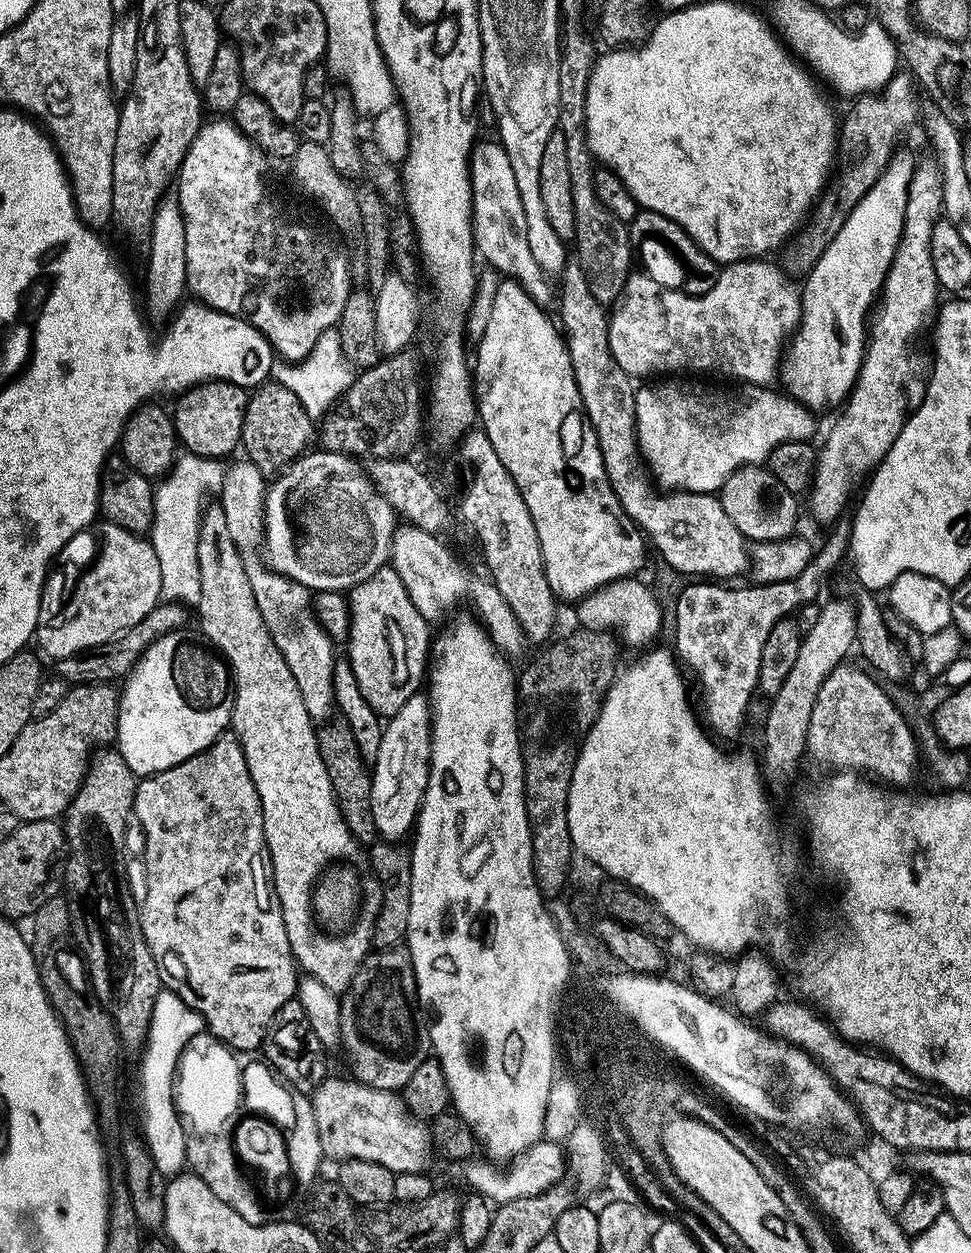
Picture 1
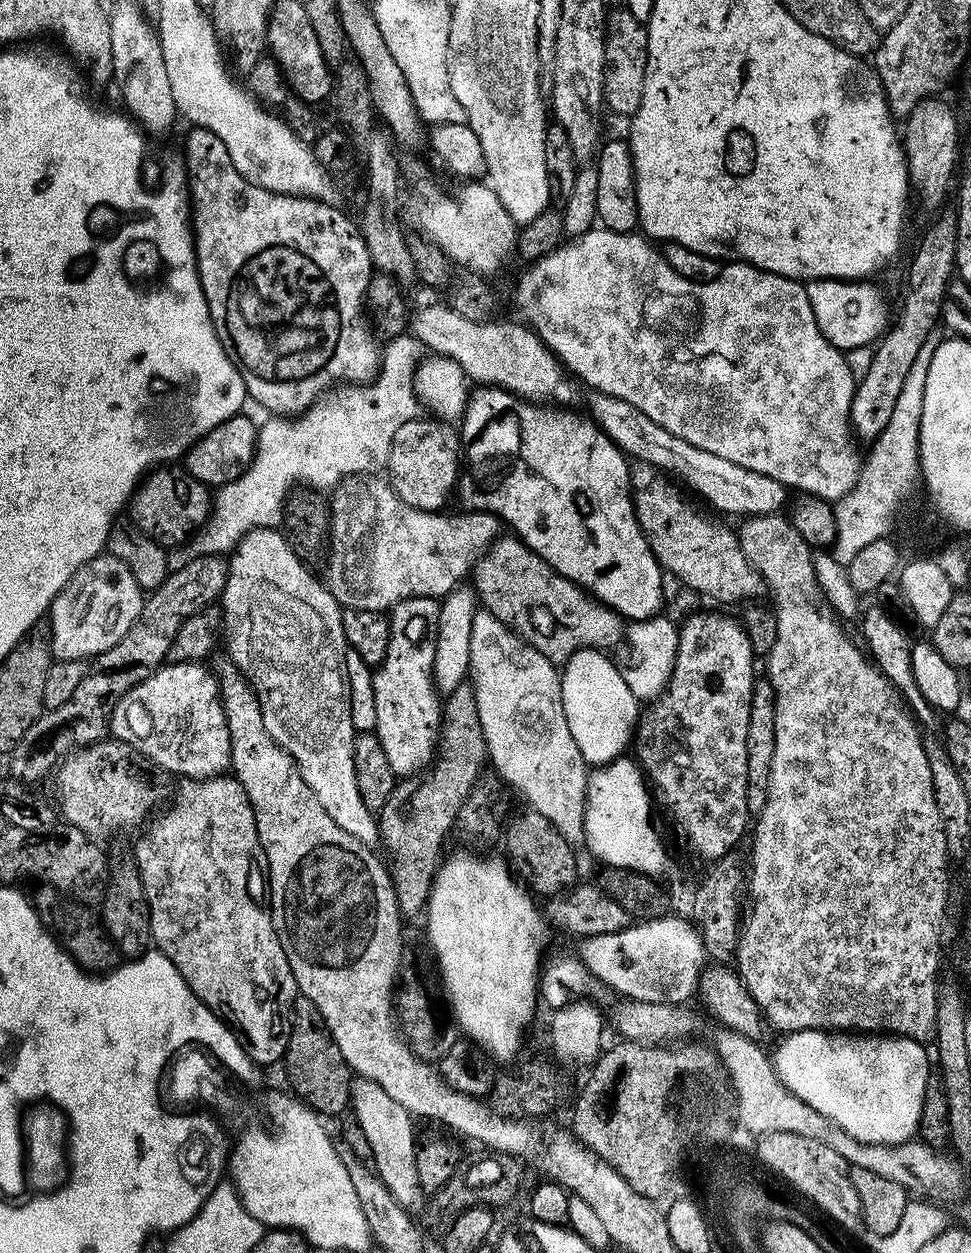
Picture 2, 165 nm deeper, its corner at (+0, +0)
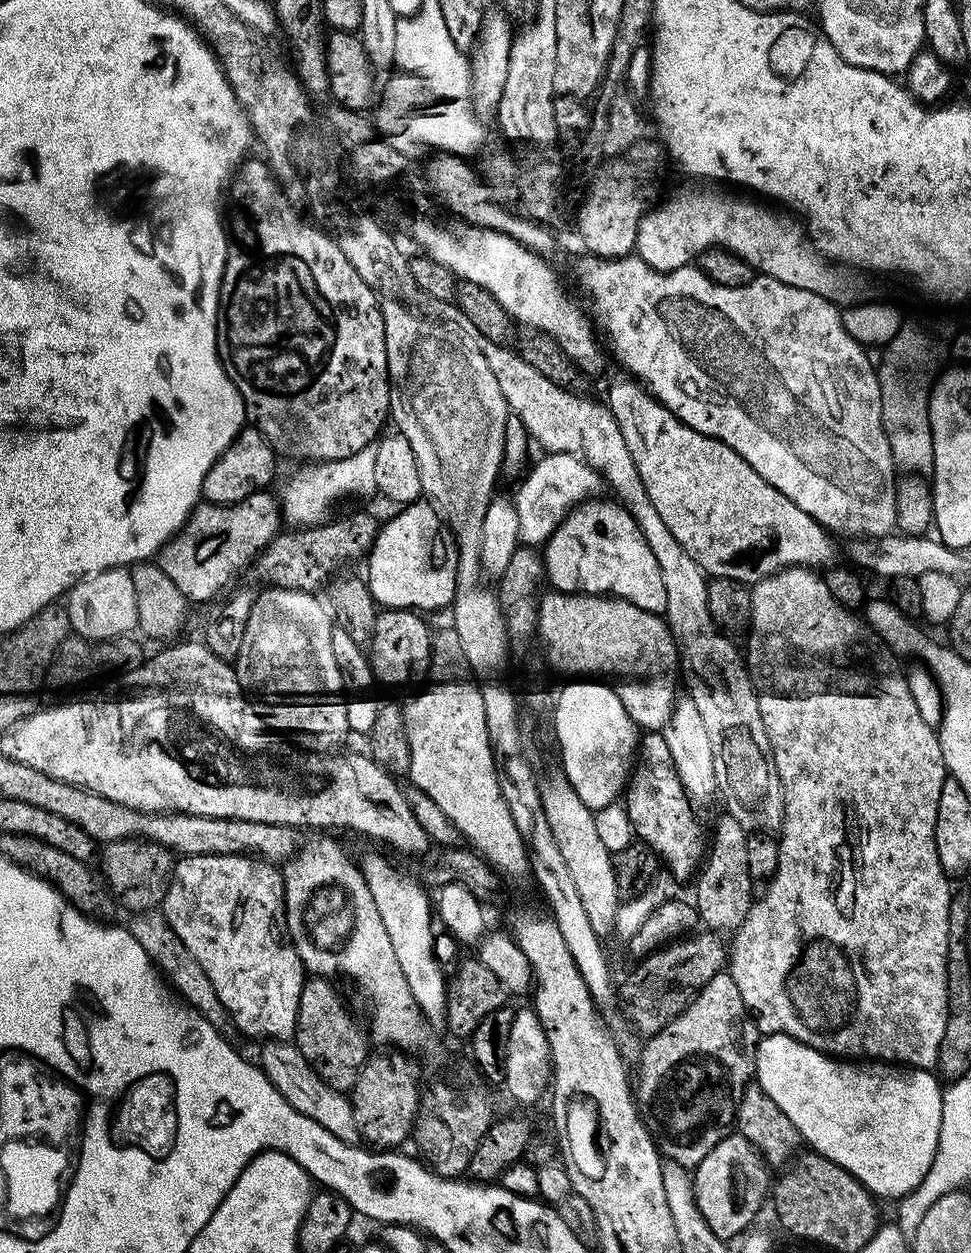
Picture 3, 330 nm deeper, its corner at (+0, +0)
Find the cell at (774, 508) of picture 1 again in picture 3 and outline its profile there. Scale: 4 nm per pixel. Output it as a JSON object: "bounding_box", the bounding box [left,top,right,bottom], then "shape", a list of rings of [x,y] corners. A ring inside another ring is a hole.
{"bounding_box":[726,566,954,1070],"shape":[[[799,566],[783,568],[781,572],[776,572],[772,576],[767,576],[764,580],[760,580],[757,584],[751,585],[751,590],[752,627],[746,633],[746,641],[748,640],[746,663],[748,671],[752,673],[752,685],[756,687],[758,710],[762,710],[762,722],[766,726],[768,737],[770,738],[772,762],[775,764],[778,770],[778,778],[782,782],[782,790],[784,791],[784,823],[778,833],[780,857],[777,862],[777,870],[773,873],[771,879],[767,881],[766,887],[768,889],[765,890],[764,897],[761,900],[759,897],[753,903],[749,913],[746,914],[744,924],[735,930],[734,937],[736,938],[733,942],[730,942],[730,955],[727,957],[726,970],[738,985],[738,991],[742,994],[742,1002],[754,1017],[756,1026],[760,1029],[761,1033],[771,1034],[777,1032],[783,1036],[789,1036],[833,1058],[871,1058],[876,1062],[895,1062],[900,1066],[911,1066],[925,1070],[935,1069],[938,1050],[942,1046],[942,1034],[946,1034],[946,1018],[948,1017],[948,915],[950,914],[950,906],[954,899],[952,888],[948,885],[950,877],[939,864],[938,850],[935,848],[935,820],[938,818],[938,800],[946,777],[937,729],[927,725],[922,720],[921,715],[918,714],[918,707],[914,704],[910,688],[907,685],[905,669],[900,669],[901,661],[896,653],[891,652],[880,641],[879,636],[868,627],[867,623],[859,615],[853,614],[835,600],[834,595],[830,594],[829,587],[826,586],[823,575],[819,571]]]}

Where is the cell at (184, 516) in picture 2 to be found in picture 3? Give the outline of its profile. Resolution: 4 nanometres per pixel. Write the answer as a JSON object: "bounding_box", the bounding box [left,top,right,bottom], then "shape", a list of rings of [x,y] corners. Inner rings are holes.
{"bounding_box":[155,490,281,605],"shape":[[[268,490],[255,492],[250,494],[248,500],[237,504],[210,504],[207,502],[197,504],[192,513],[188,515],[188,521],[156,553],[155,563],[174,582],[174,585],[182,590],[182,594],[193,605],[204,604],[207,600],[214,599],[219,592],[226,591],[264,551],[265,546],[276,537],[276,533],[281,531],[281,501],[275,495],[272,497],[270,493],[271,491]]]}

